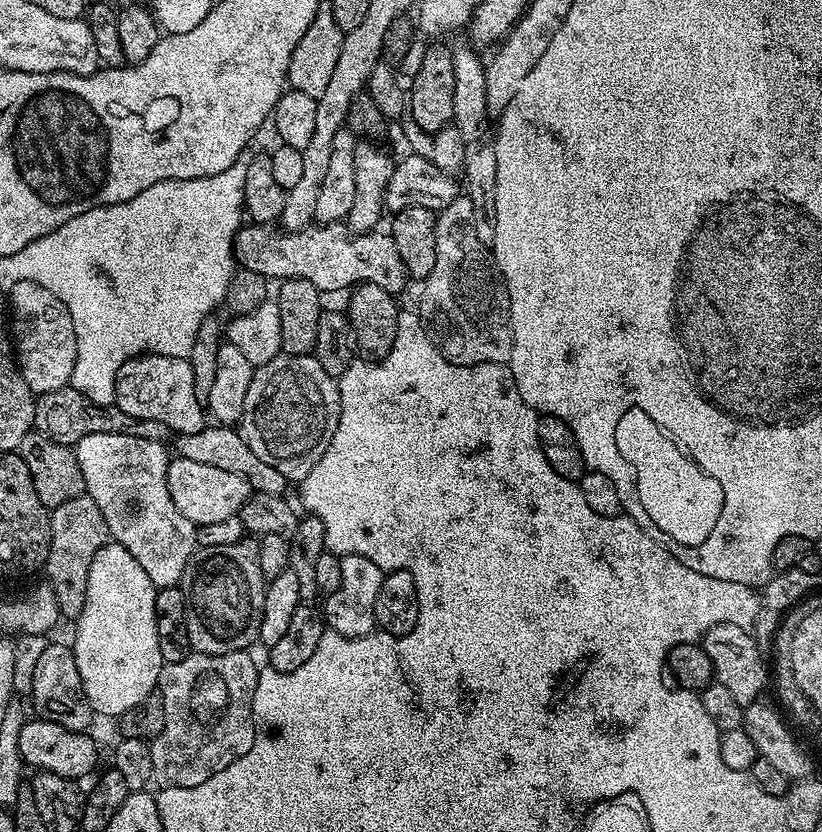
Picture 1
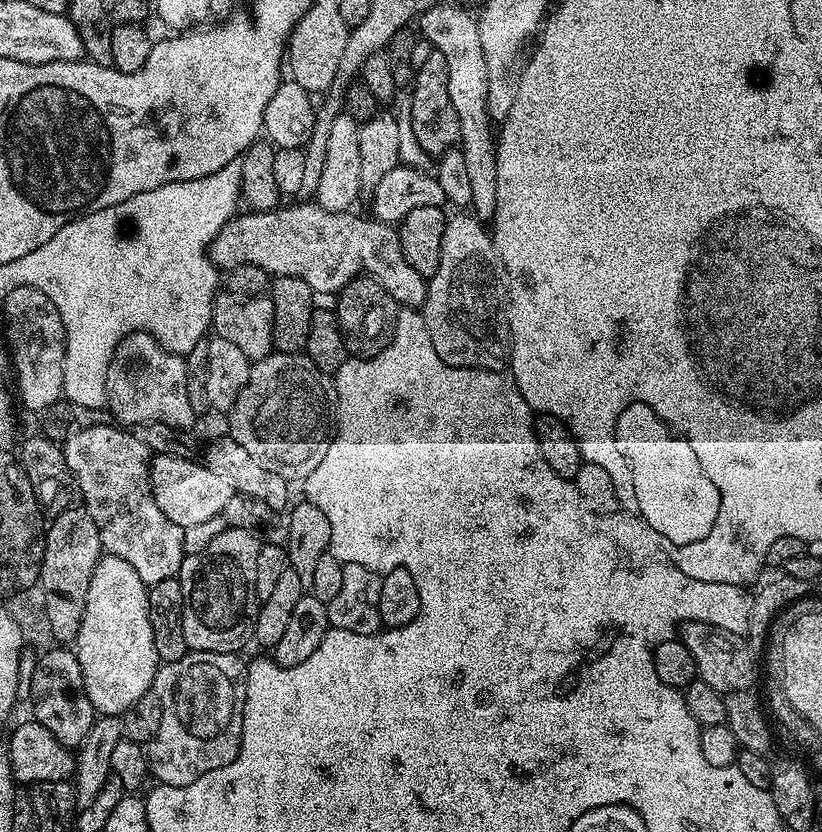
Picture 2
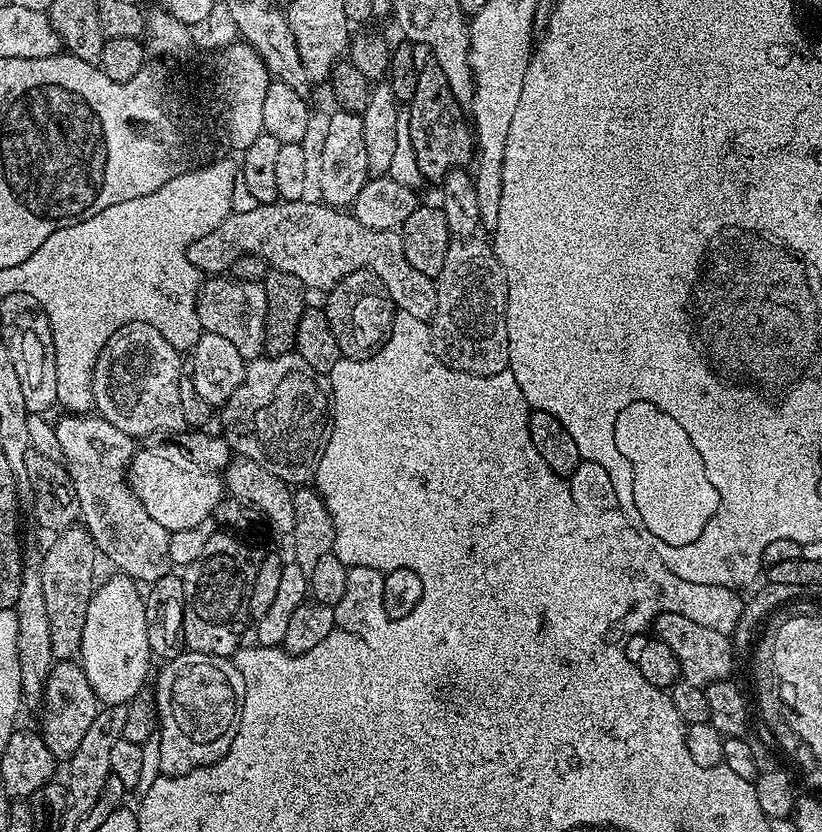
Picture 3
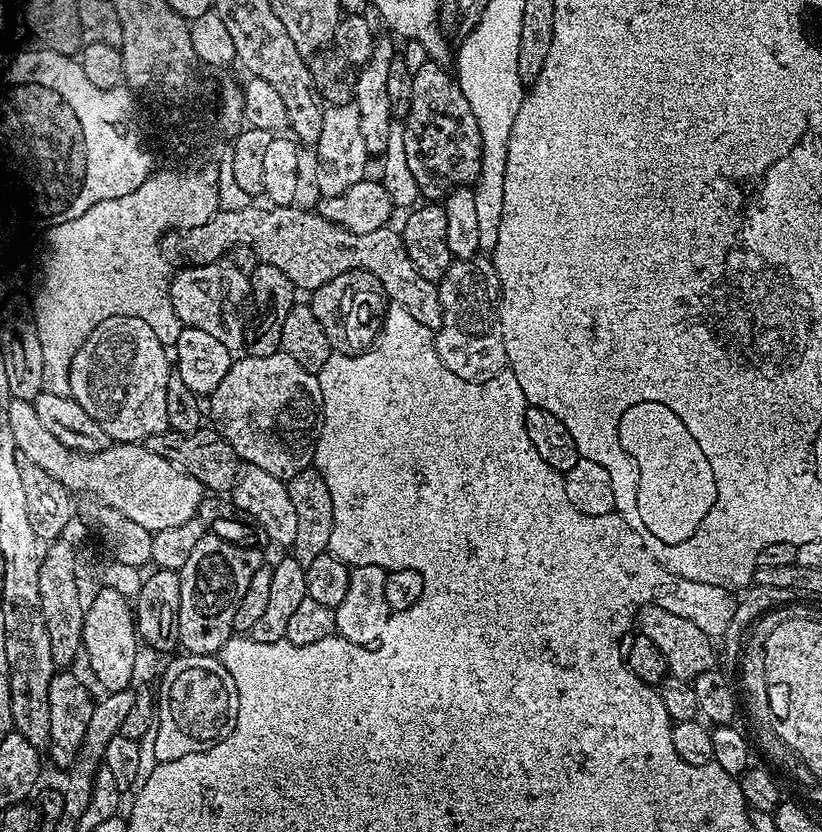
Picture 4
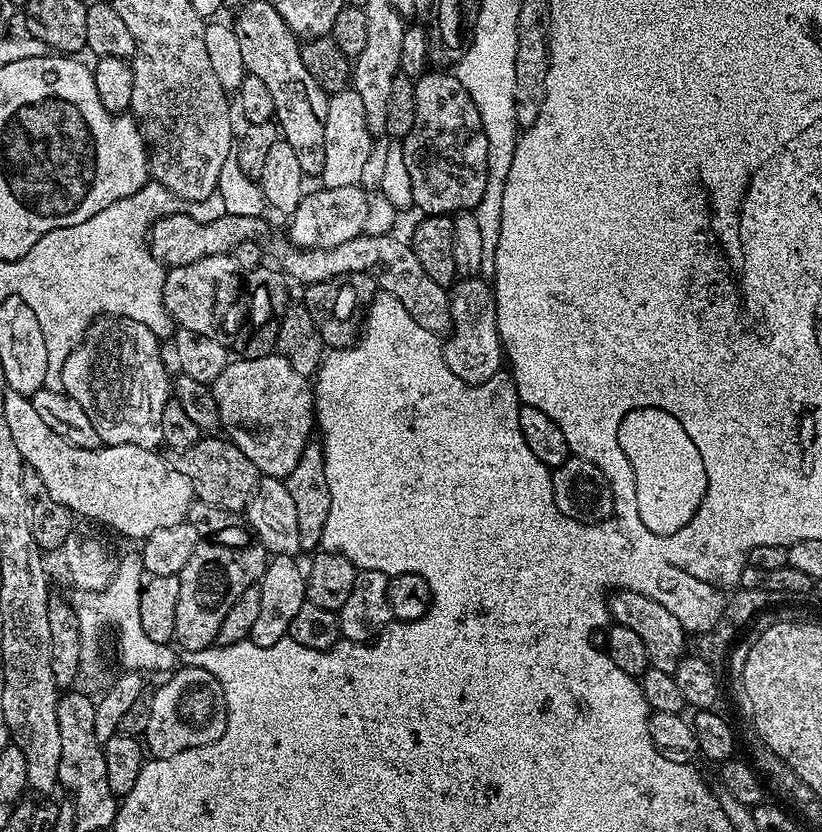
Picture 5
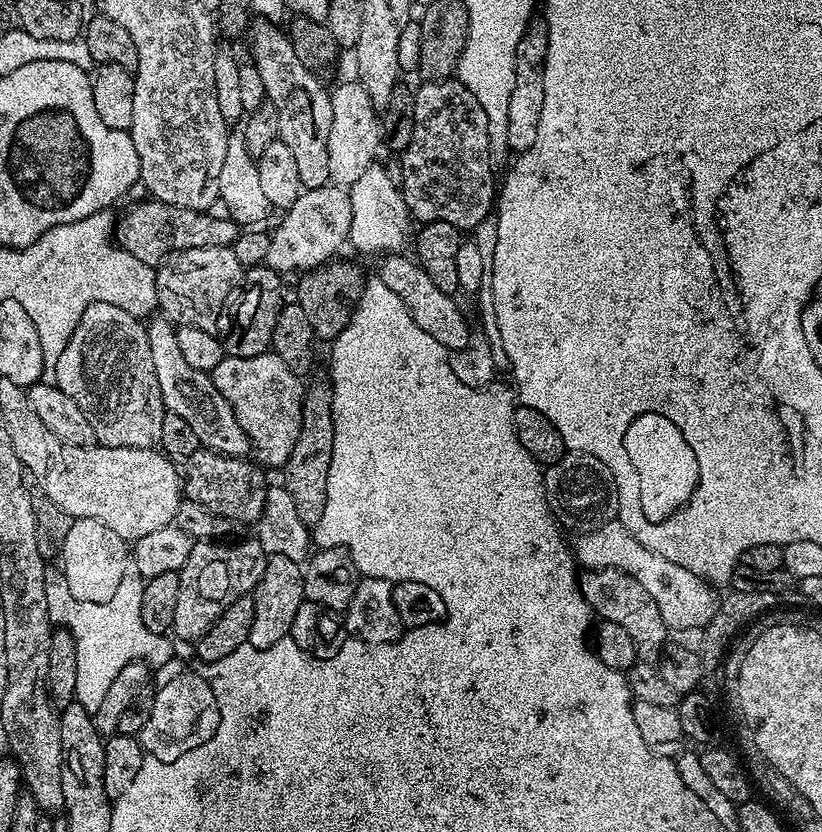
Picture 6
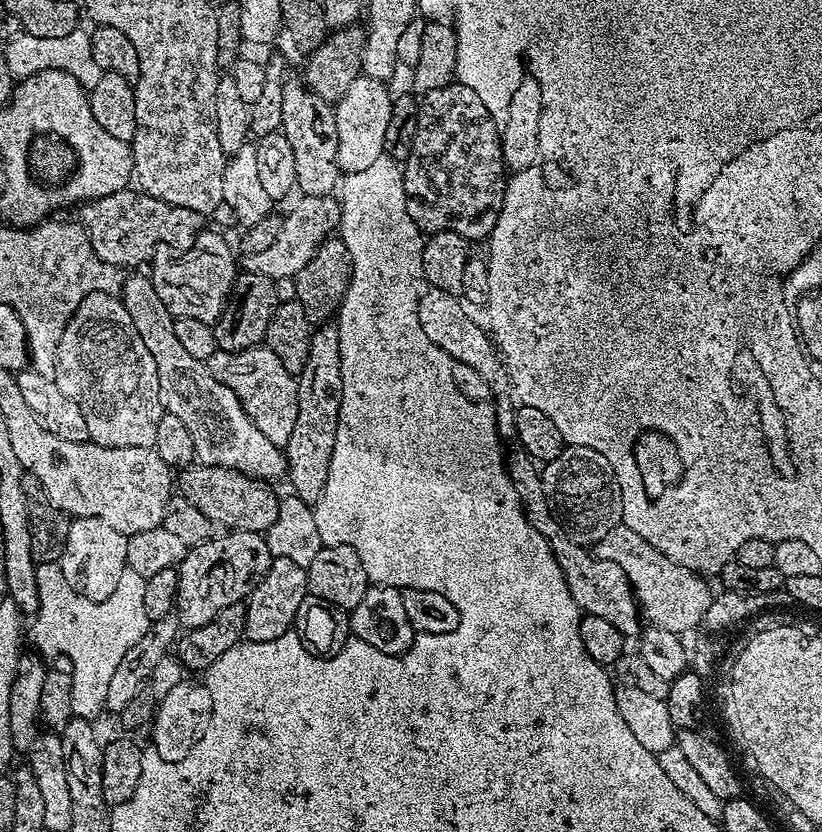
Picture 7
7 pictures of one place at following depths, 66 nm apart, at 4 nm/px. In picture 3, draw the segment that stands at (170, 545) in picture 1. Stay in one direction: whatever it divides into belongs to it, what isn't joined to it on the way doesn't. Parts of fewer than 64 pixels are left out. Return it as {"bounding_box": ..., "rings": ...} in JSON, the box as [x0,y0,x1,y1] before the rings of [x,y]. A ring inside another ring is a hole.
{"bounding_box":[55,414,170,582],"rings":[[[64,414],[60,421],[55,421],[58,446],[67,452],[71,460],[72,475],[75,476],[76,488],[79,489],[80,500],[83,501],[84,516],[87,516],[88,525],[91,525],[96,540],[110,557],[113,569],[119,570],[125,576],[131,576],[137,582],[151,582],[169,571],[168,540],[170,533],[142,506],[142,502],[132,493],[127,482],[128,465],[132,463],[134,455],[133,437],[128,436],[118,426],[110,426],[98,414]]]}

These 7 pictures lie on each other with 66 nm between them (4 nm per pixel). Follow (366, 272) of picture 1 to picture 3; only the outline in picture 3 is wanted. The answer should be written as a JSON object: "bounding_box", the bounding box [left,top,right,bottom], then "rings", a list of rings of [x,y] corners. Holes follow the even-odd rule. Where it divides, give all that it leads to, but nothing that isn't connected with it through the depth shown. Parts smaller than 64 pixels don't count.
{"bounding_box":[188,200,438,322],"rings":[[[280,200],[274,204],[256,204],[245,212],[233,210],[221,224],[210,230],[210,234],[202,234],[202,238],[198,238],[188,247],[188,261],[202,274],[224,274],[231,269],[234,258],[242,258],[242,254],[254,254],[266,261],[269,269],[294,274],[294,278],[301,280],[308,290],[330,289],[342,278],[346,278],[346,274],[354,274],[354,270],[368,268],[378,274],[378,278],[382,278],[382,286],[390,290],[390,298],[399,311],[414,314],[414,318],[425,322],[431,321],[438,306],[436,282],[433,277],[414,270],[414,266],[406,262],[403,235],[396,230],[370,230],[347,211],[313,200]]]}

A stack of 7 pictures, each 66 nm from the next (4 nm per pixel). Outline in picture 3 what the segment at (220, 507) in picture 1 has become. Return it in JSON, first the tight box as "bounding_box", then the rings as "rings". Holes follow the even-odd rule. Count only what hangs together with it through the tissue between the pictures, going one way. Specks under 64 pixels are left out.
{"bounding_box":[127,451,226,532],"rings":[[[137,451],[128,465],[127,482],[132,493],[142,502],[146,514],[158,522],[167,532],[187,530],[212,515],[218,502],[226,496],[226,489],[219,475],[199,472],[197,468],[188,468],[184,464],[177,466],[162,458],[157,452]]]}

